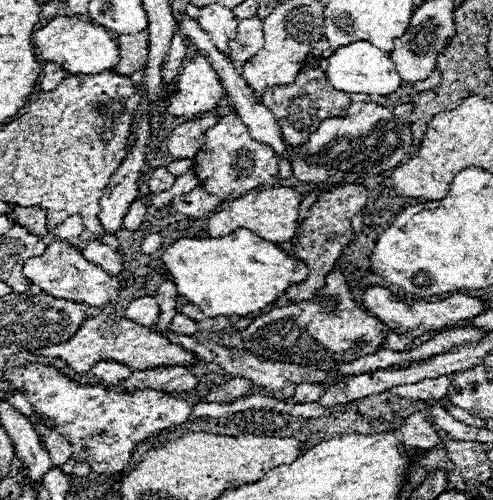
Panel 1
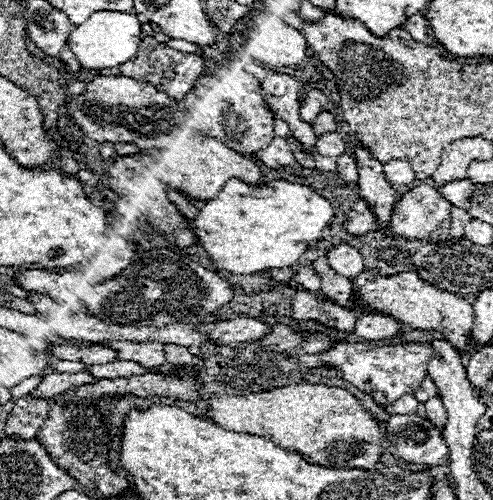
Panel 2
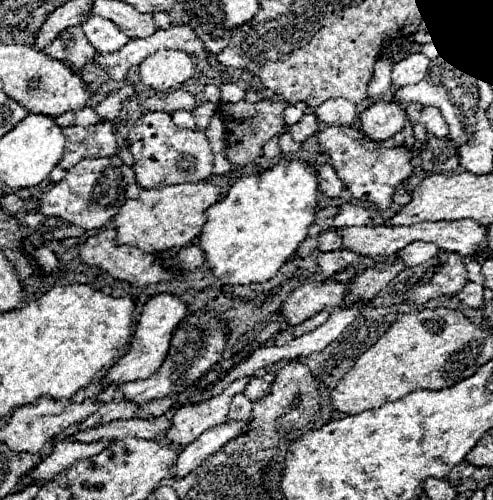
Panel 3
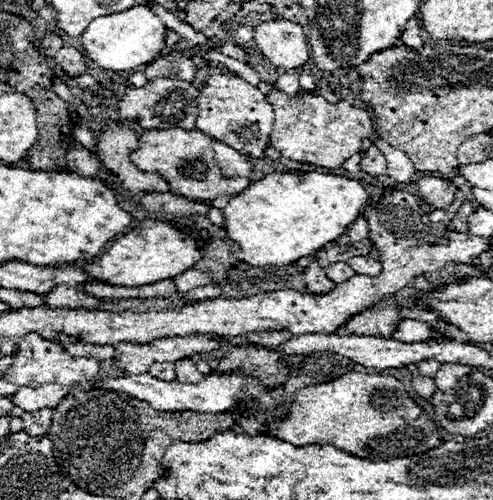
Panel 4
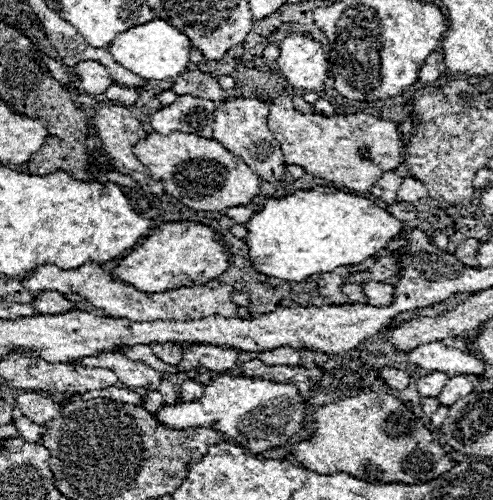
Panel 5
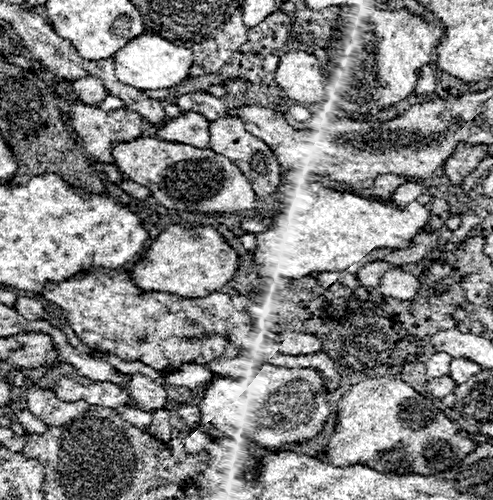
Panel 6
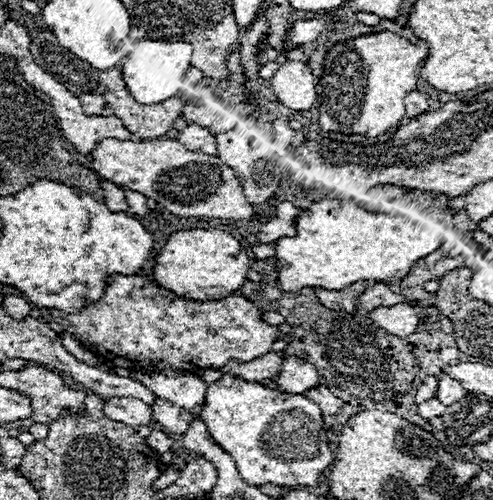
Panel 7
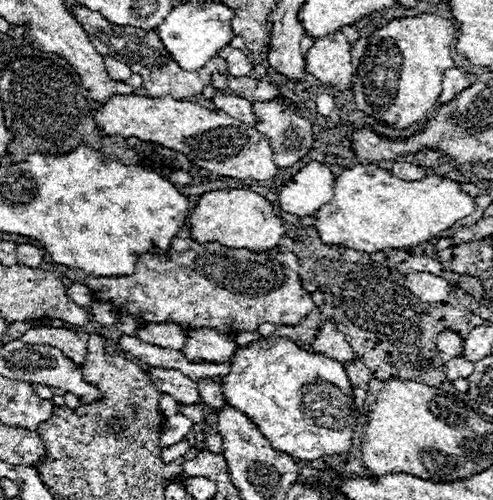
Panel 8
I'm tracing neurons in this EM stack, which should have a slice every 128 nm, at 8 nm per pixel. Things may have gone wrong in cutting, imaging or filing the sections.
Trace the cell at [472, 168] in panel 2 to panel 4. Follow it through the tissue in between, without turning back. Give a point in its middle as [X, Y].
[488, 176]

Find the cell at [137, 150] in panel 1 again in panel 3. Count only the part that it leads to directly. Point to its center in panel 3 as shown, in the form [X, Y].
[372, 172]

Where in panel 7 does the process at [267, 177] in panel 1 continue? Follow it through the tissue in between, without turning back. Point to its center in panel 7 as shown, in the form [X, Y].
[260, 174]

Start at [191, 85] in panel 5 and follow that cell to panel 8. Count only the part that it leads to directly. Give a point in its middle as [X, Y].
[252, 89]

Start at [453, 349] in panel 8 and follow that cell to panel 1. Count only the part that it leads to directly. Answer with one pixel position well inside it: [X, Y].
[60, 450]

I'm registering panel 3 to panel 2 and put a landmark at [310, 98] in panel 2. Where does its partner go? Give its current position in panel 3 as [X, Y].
[223, 99]

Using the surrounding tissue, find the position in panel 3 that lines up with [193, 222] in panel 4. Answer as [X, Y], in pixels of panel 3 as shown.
[190, 266]

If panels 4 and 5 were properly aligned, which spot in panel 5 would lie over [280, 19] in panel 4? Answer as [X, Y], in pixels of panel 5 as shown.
[300, 39]

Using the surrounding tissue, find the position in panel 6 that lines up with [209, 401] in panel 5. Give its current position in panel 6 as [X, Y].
[203, 413]

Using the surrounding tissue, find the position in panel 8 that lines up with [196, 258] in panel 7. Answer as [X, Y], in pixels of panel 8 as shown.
[219, 221]

